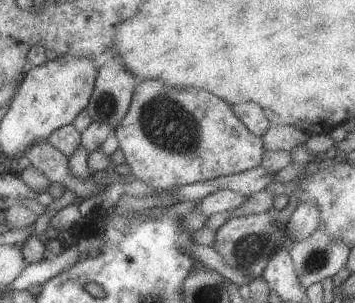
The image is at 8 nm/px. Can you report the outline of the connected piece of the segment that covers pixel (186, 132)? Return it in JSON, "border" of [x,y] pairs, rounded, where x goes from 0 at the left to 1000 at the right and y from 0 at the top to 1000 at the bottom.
{"border":[[[403,261],[403,274],[386,271],[383,284],[375,290],[375,314],[369,317],[358,373],[352,373],[352,386],[346,386],[335,413],[318,429],[335,472],[332,485],[349,512],[358,545],[355,558],[375,578],[375,594],[397,594],[423,620],[448,630],[549,601],[597,594],[600,587],[637,581],[639,574],[670,574],[730,548],[738,512],[746,502],[735,455],[701,436],[673,393],[662,386],[662,373],[651,366],[651,356],[654,353],[642,340],[623,333],[617,320],[606,320],[606,314],[594,314],[594,307],[577,307],[577,300],[566,300],[563,294],[544,294],[544,287],[524,287],[521,294],[470,287],[470,281],[459,281],[448,261]]]}

